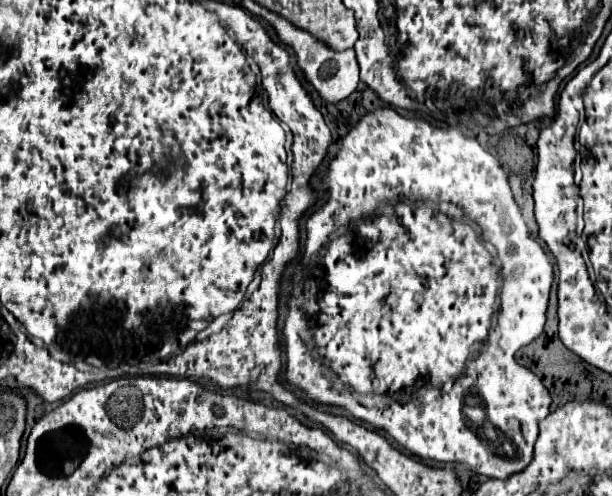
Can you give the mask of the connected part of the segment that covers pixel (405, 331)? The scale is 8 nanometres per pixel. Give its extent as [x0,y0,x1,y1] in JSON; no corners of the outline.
[283,108,558,480]

